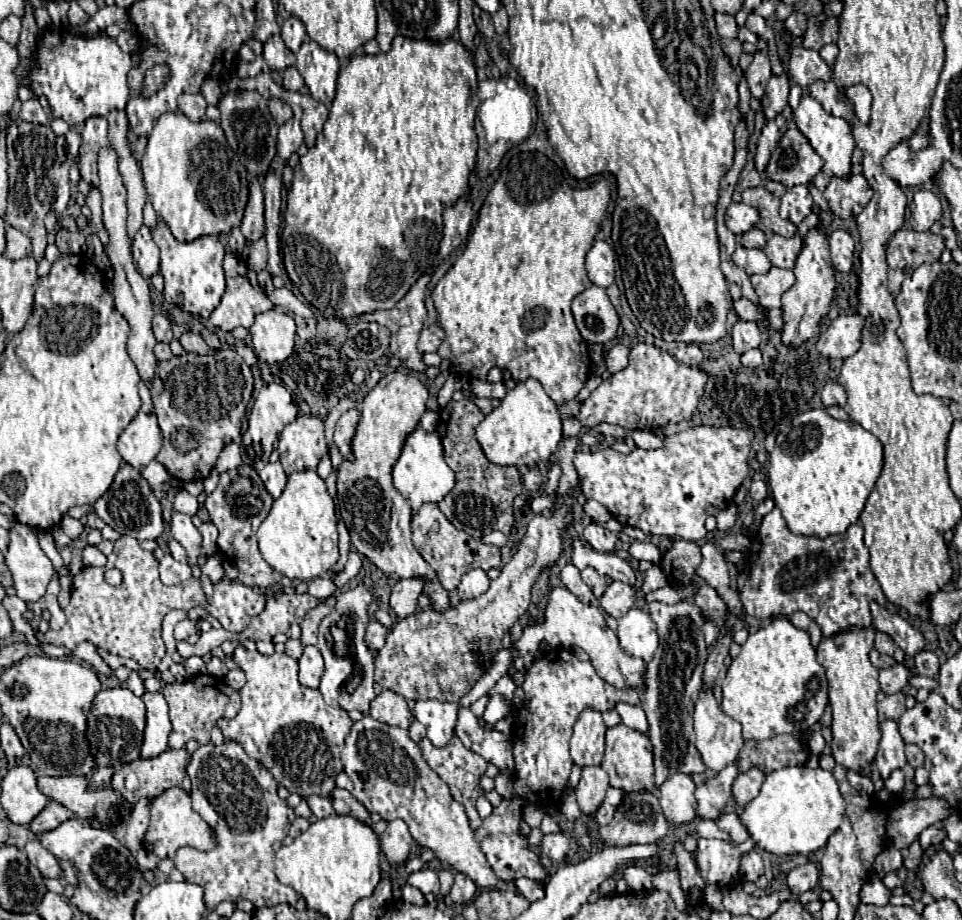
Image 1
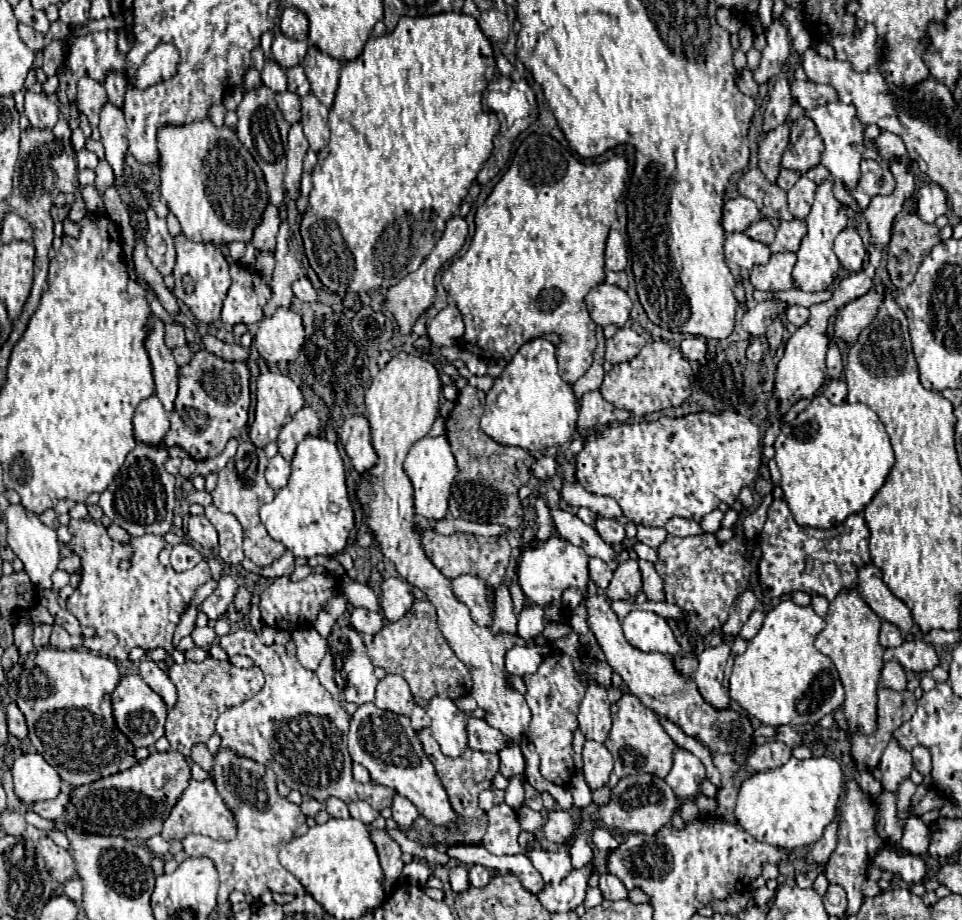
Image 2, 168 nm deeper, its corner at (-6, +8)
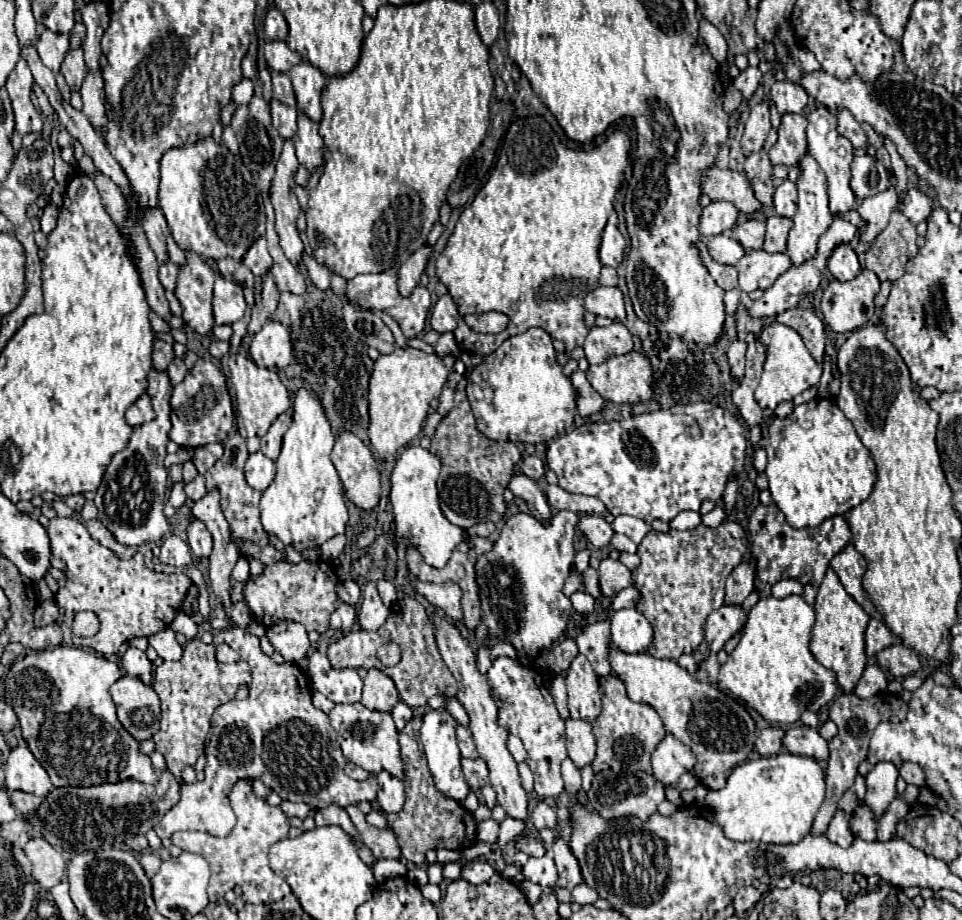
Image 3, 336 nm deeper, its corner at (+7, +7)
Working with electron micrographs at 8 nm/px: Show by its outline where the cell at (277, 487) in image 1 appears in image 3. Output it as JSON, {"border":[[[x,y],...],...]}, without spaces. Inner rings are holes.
{"border":[[[263,452],[249,454],[247,464],[245,464],[245,478],[247,484],[253,486],[255,490],[267,490],[267,486],[275,478],[275,462],[269,460]]]}

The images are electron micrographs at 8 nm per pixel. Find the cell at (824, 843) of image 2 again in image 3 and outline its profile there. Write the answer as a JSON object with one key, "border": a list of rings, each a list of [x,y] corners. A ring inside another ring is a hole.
{"border":[[[881,692],[875,694],[867,700],[857,698],[855,694],[839,694],[829,710],[829,718],[837,724],[839,732],[837,736],[829,742],[829,750],[831,750],[831,758],[829,758],[829,766],[825,772],[825,782],[827,782],[827,796],[815,816],[815,822],[811,826],[811,834],[813,836],[821,836],[827,832],[827,826],[837,810],[837,802],[843,796],[843,792],[847,788],[853,786],[855,776],[857,776],[857,768],[859,764],[867,758],[867,750],[869,750],[869,736],[873,734],[873,730],[877,728],[877,724],[883,721],[890,721],[893,723],[902,722],[906,718],[908,705],[903,702],[899,696],[891,694],[891,692]]]}

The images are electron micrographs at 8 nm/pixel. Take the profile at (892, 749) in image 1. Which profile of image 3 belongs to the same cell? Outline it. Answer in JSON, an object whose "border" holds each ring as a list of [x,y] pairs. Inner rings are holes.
{"border":[[[877,762],[865,778],[867,780],[865,804],[871,806],[877,820],[885,814],[887,806],[897,796],[897,790],[895,790],[897,776],[899,776],[897,766],[893,762]]]}

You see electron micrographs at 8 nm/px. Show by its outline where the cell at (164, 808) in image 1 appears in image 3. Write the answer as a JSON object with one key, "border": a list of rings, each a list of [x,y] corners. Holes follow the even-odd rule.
{"border":[[[243,628],[219,630],[215,638],[215,644],[229,644],[251,666],[251,690],[245,700],[231,700],[215,710],[209,744],[205,748],[205,780],[181,784],[181,800],[153,828],[157,836],[171,838],[171,834],[179,830],[199,830],[217,838],[227,836],[235,826],[227,790],[239,778],[261,778],[269,788],[273,788],[277,782],[277,794],[283,800],[305,802],[313,810],[321,810],[329,804],[347,806],[347,802],[359,804],[365,800],[377,800],[375,776],[369,776],[363,782],[347,778],[343,772],[343,754],[339,768],[337,734],[331,728],[329,716],[311,704],[311,686],[307,674],[297,664],[273,662],[273,658],[261,652],[259,638]]]}

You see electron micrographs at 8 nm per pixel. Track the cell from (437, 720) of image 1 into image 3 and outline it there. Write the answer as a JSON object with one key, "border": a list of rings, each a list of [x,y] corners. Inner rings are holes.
{"border":[[[431,710],[423,716],[423,726],[421,726],[421,744],[425,748],[425,756],[429,762],[429,770],[435,778],[435,786],[447,794],[449,798],[455,798],[457,802],[463,802],[469,786],[463,780],[463,772],[461,772],[461,754],[457,748],[457,740],[455,740],[455,720],[451,718],[451,714],[447,710]]]}

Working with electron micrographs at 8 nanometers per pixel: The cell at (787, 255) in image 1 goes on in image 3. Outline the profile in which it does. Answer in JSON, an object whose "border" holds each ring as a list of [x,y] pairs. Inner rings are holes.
{"border":[[[769,216],[767,218],[767,234],[765,234],[765,252],[785,252],[787,244],[787,234],[791,230],[793,222],[789,218],[781,216]]]}

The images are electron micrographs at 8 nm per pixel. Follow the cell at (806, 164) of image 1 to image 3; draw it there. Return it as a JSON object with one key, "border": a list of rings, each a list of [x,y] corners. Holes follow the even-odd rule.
{"border":[[[783,114],[779,126],[779,140],[769,150],[769,160],[773,166],[799,164],[799,160],[807,154],[805,128],[807,128],[807,120],[803,114]]]}

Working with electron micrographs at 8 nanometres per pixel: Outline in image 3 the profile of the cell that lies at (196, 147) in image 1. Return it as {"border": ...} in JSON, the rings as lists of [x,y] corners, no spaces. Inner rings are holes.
{"border":[[[211,136],[163,154],[159,206],[179,248],[193,250],[201,258],[243,258],[251,242],[265,234],[265,214],[251,172]]]}

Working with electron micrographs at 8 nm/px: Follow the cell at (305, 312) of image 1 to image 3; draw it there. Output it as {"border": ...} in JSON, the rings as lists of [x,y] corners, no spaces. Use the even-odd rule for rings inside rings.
{"border":[[[423,244],[419,250],[415,250],[411,254],[411,258],[399,268],[399,276],[397,276],[397,288],[399,288],[399,294],[401,296],[409,296],[413,292],[415,286],[419,286],[419,280],[421,280],[421,274],[425,270],[425,264],[429,260],[433,252],[433,246],[431,244]]]}

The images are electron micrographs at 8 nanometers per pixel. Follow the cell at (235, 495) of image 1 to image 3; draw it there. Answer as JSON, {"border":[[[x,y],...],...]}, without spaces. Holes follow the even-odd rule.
{"border":[[[233,432],[227,442],[223,444],[225,446],[225,454],[205,472],[205,480],[207,480],[207,492],[211,490],[219,490],[221,494],[221,510],[231,526],[231,534],[235,540],[239,542],[253,542],[261,548],[269,546],[271,540],[267,536],[267,532],[263,530],[261,522],[259,522],[259,498],[261,498],[261,492],[257,492],[255,488],[251,488],[243,476],[243,466],[247,462],[247,446],[245,446],[245,440]]]}

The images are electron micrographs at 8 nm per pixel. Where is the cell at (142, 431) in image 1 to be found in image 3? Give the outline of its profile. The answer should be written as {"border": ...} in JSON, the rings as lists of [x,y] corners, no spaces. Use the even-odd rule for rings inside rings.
{"border":[[[143,394],[137,402],[133,402],[127,412],[125,412],[125,420],[129,426],[137,428],[137,426],[143,426],[145,422],[151,422],[155,418],[155,412],[151,408],[151,400],[147,394]]]}

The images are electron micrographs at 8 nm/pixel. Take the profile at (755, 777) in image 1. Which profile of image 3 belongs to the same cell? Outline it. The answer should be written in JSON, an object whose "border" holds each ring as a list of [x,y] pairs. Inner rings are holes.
{"border":[[[765,728],[759,732],[757,740],[755,740],[755,752],[759,756],[773,756],[781,750],[781,738],[783,738],[783,730],[779,728]]]}

